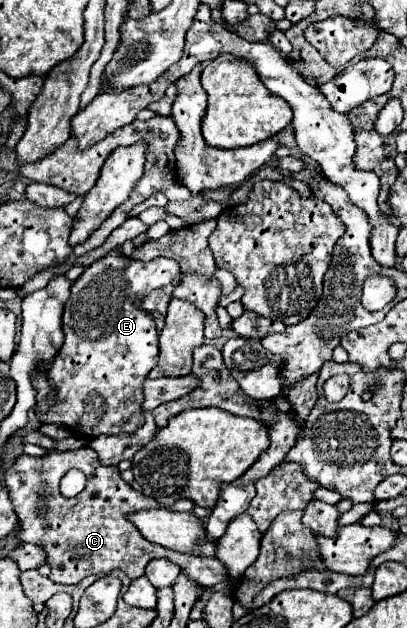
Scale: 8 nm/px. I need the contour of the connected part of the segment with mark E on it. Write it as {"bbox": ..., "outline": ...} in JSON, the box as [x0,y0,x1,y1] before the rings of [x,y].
{"bbox":[37,249,179,439],"outline":[[[119,249],[83,271],[65,305],[65,343],[47,371],[57,389],[57,405],[45,415],[37,415],[37,419],[61,425],[87,439],[135,433],[143,425],[143,381],[155,367],[159,351],[153,317],[141,309],[141,303],[153,289],[171,285],[177,275],[179,263],[173,259],[133,261]]]}

